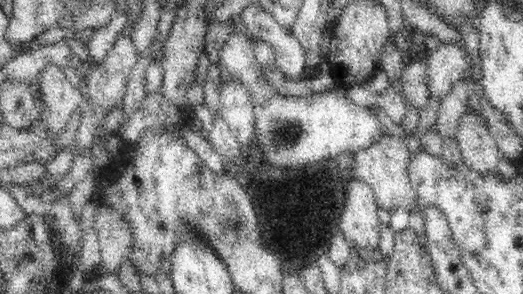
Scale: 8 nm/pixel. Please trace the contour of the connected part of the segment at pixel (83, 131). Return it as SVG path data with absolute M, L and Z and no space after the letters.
M120 34L103 59L103 62L93 67L90 73L83 77L83 81L88 88L89 101L86 106L82 106L83 113L81 114L80 125L72 142L76 147L75 152L77 152L77 155L93 144L99 124L125 98L130 69L135 64L135 60L137 60L137 51L135 51L132 37Z

